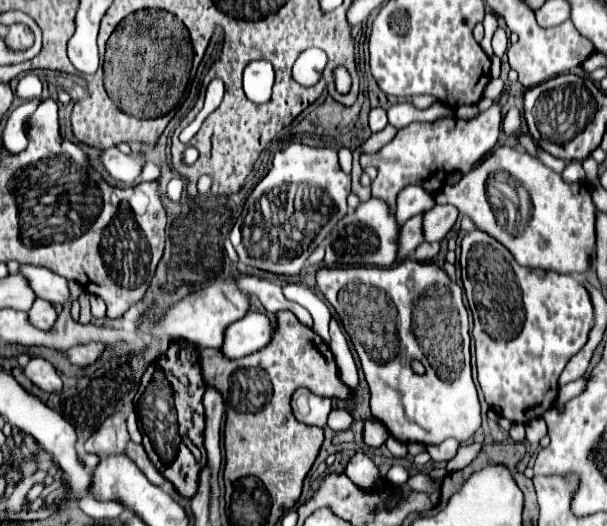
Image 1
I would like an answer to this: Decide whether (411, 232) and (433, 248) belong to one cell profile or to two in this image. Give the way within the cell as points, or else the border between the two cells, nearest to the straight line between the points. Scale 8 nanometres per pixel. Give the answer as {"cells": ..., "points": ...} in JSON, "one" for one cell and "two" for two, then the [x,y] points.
{"cells":"two","points":[[411,257],[412,254],[417,250],[417,247],[426,242]]}

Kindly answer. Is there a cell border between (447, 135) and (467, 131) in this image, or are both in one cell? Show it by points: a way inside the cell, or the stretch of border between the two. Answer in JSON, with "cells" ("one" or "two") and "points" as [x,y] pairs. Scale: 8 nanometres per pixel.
{"cells":"one","points":[[457,137]]}

